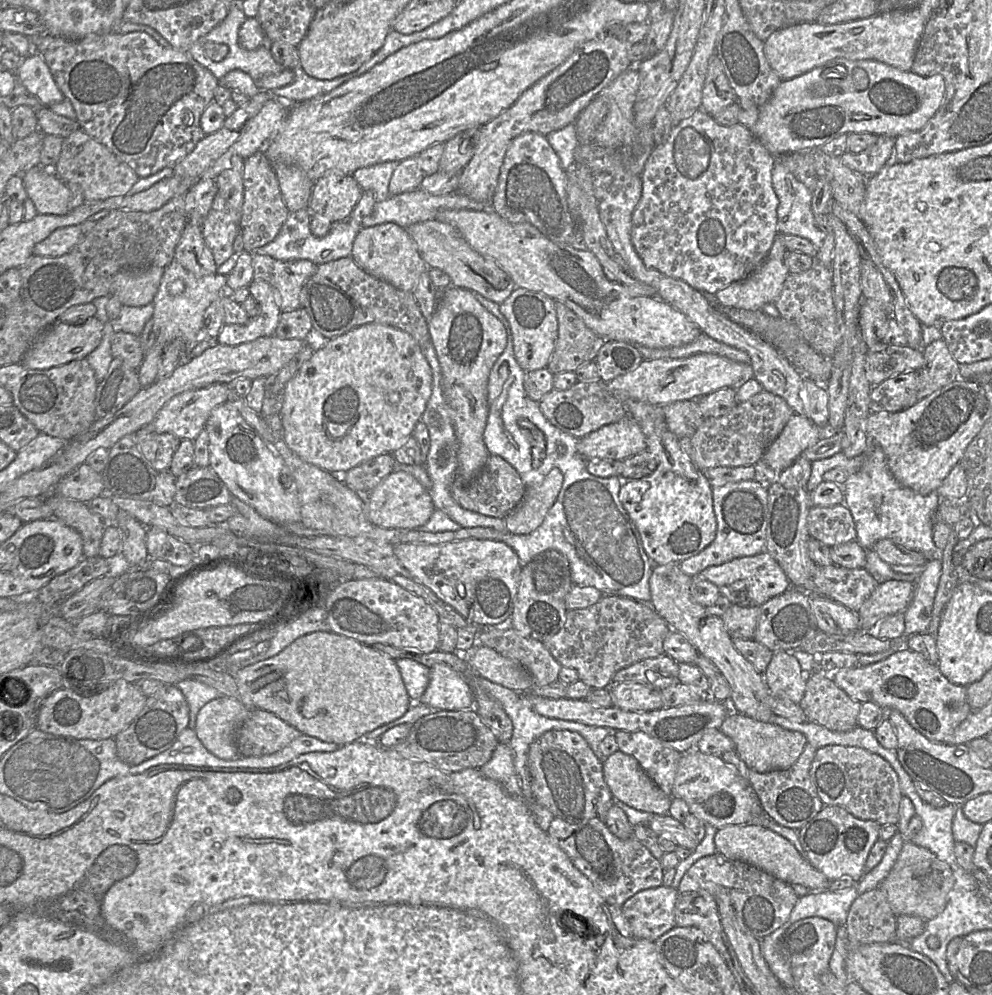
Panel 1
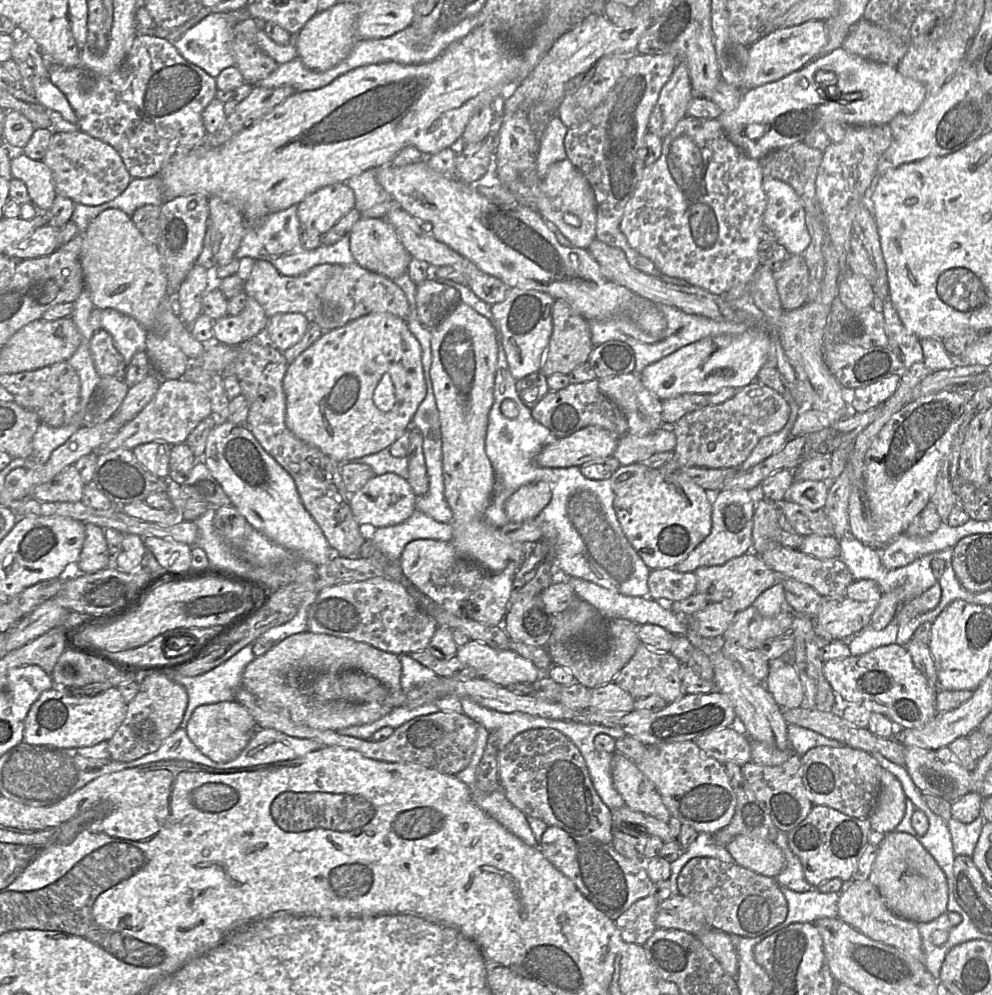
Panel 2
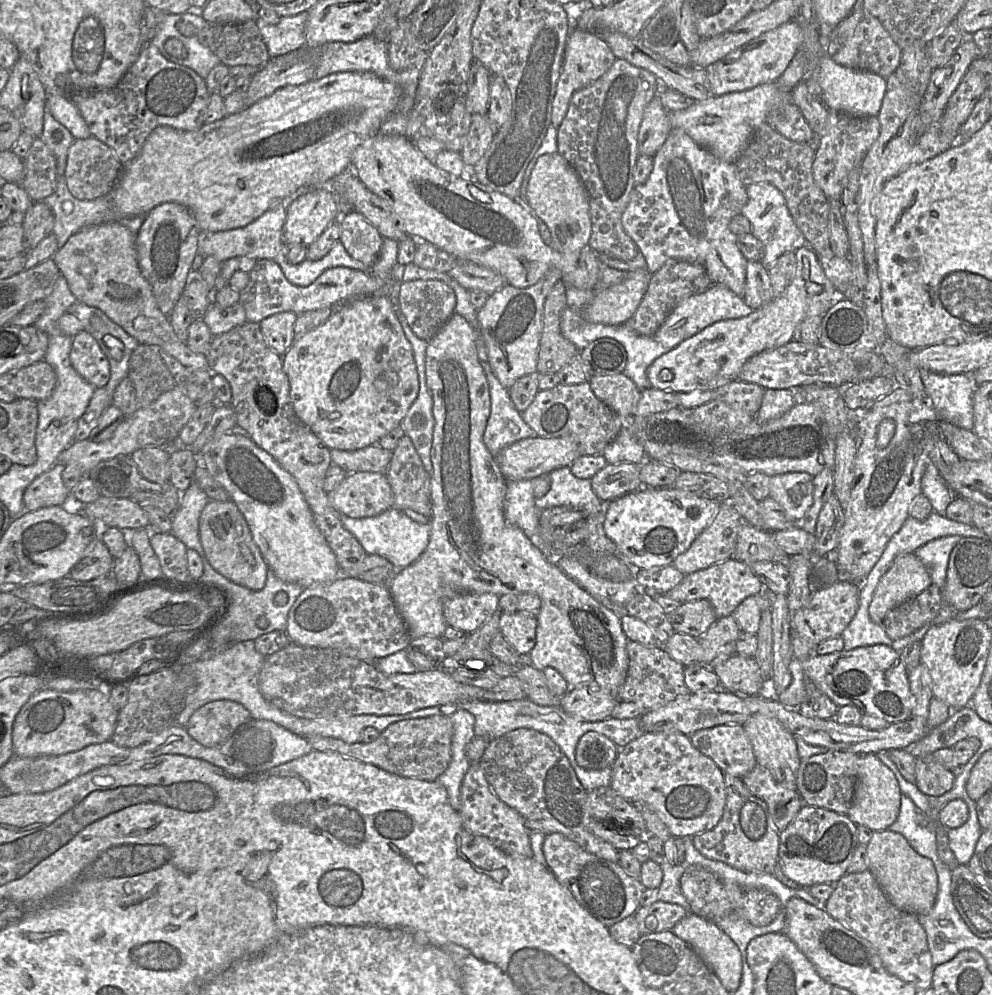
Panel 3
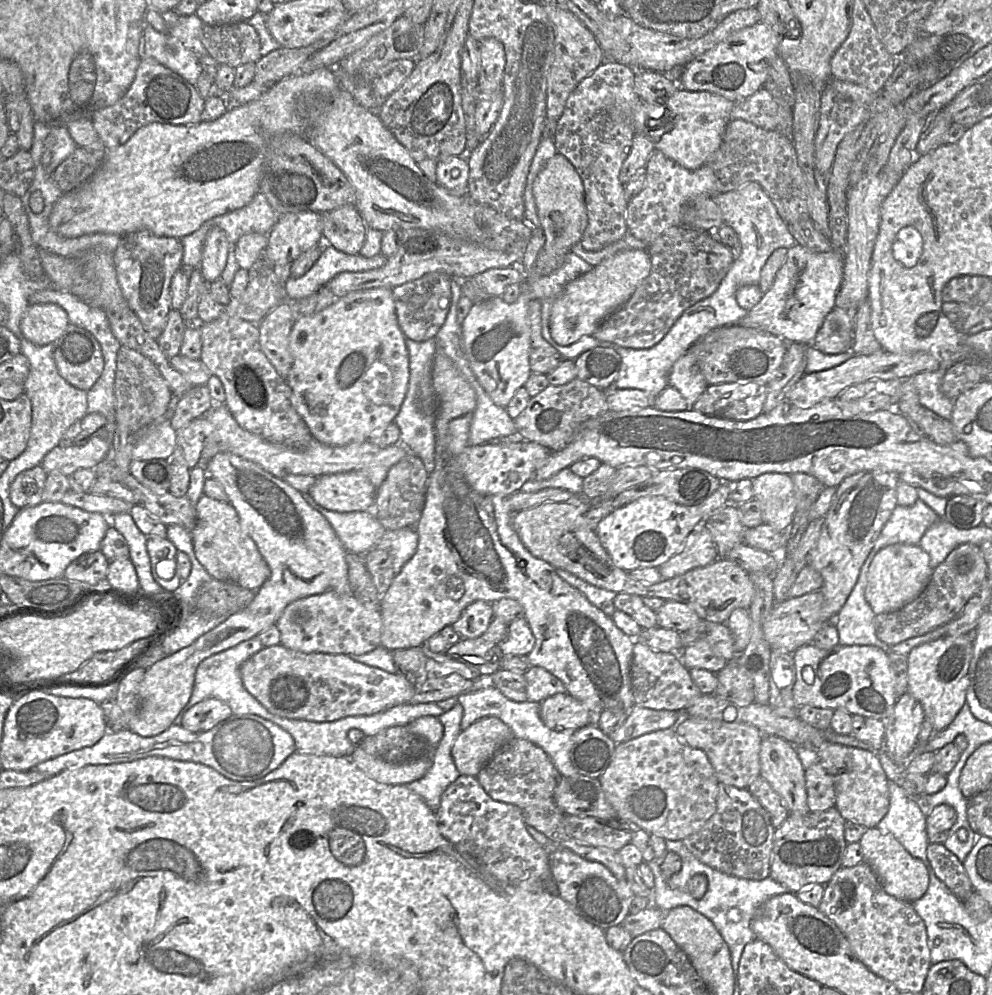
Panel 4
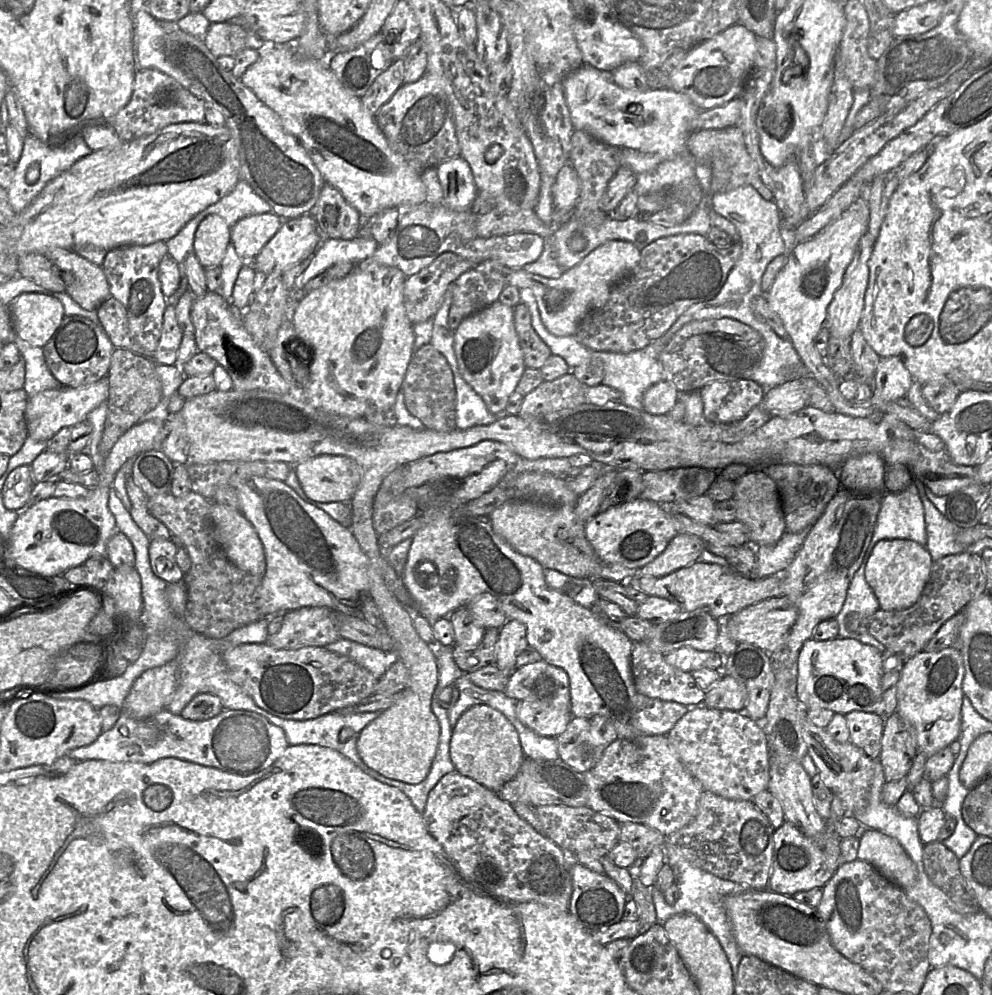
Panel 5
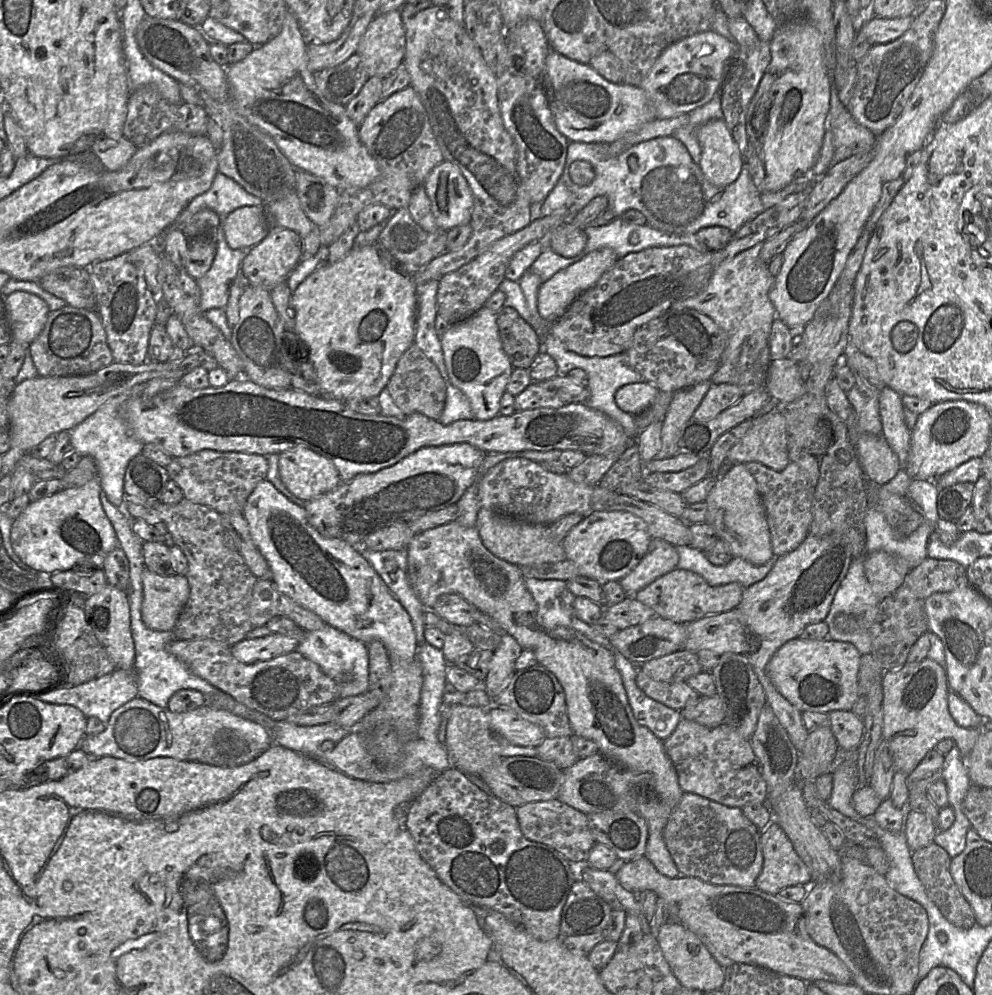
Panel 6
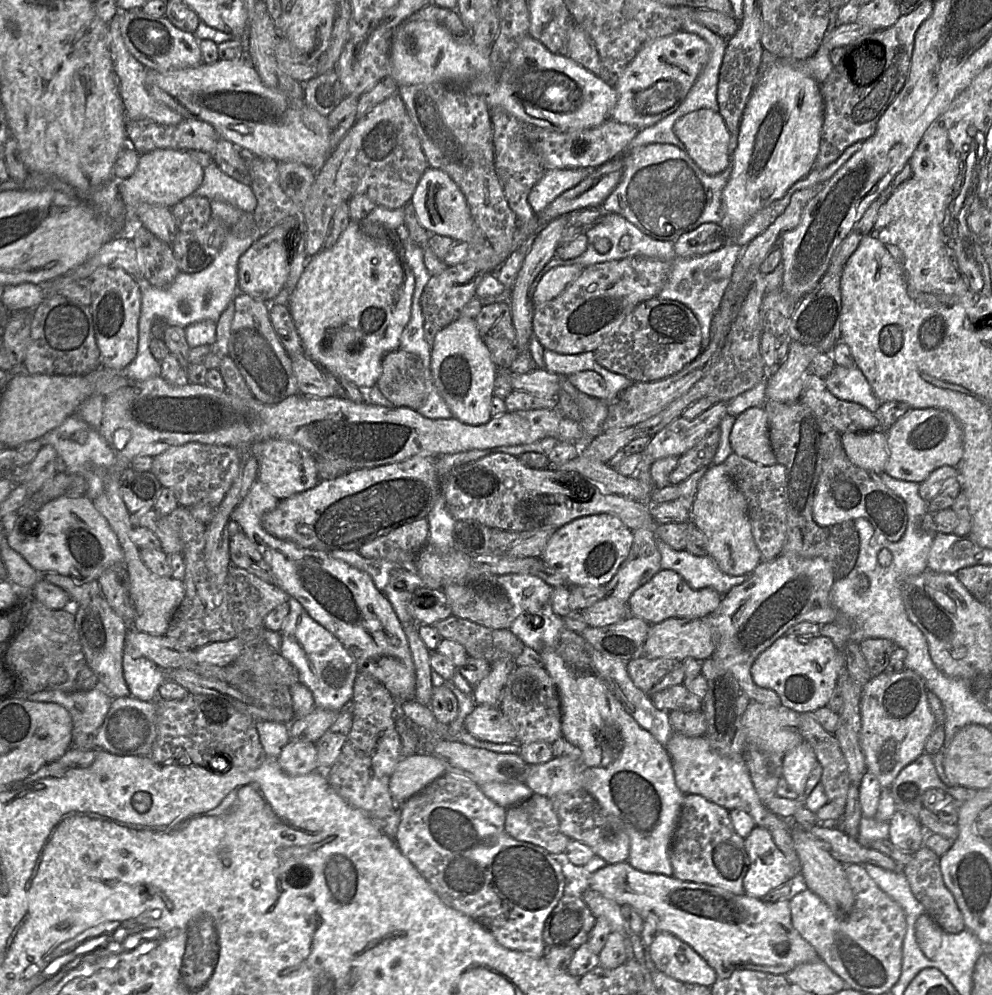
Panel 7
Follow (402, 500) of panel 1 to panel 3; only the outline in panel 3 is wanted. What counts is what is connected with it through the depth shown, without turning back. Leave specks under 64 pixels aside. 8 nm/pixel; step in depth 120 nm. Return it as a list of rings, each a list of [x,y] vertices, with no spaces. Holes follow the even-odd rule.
[[[377,472],[349,473],[328,498],[341,515],[356,519],[379,515],[394,505],[386,475]]]

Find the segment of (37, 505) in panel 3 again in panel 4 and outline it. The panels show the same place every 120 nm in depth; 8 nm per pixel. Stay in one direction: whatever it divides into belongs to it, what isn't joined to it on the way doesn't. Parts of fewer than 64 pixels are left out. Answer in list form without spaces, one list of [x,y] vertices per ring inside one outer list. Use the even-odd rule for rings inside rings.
[[[41,466],[19,473],[10,485],[11,502],[20,509],[40,504],[47,477]]]

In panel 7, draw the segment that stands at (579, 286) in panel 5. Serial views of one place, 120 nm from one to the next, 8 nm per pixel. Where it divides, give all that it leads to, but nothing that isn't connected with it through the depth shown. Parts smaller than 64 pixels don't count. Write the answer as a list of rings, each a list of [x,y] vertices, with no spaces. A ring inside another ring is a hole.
[[[573,264],[557,266],[540,280],[533,295],[534,306],[544,304],[558,296],[582,272],[584,266]]]

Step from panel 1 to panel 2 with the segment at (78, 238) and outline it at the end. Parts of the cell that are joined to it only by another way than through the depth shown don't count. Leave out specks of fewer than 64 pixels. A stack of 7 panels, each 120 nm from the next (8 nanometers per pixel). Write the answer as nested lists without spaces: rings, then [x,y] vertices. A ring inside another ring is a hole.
[[[50,225],[40,227],[18,244],[7,247],[4,255],[17,261],[51,255],[60,247],[59,232],[60,228]]]

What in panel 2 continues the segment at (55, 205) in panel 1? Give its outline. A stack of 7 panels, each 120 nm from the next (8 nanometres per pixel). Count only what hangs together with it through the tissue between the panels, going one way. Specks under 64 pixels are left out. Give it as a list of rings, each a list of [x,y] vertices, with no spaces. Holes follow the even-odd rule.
[[[15,153],[10,161],[10,171],[12,178],[21,180],[26,185],[31,202],[38,212],[47,212],[57,196],[49,167],[43,161]]]

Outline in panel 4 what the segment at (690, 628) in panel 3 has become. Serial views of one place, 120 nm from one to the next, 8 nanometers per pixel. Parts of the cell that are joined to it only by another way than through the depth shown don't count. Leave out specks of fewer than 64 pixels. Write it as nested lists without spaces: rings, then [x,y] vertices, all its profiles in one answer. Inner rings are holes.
[[[666,601],[655,612],[658,627],[677,632],[692,628],[701,619],[687,604],[676,601]]]

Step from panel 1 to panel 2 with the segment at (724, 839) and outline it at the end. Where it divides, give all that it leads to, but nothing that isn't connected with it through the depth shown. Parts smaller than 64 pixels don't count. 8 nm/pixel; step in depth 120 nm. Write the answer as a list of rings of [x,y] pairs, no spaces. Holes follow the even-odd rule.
[[[739,835],[725,848],[735,863],[767,877],[777,877],[786,865],[782,850],[774,842]]]

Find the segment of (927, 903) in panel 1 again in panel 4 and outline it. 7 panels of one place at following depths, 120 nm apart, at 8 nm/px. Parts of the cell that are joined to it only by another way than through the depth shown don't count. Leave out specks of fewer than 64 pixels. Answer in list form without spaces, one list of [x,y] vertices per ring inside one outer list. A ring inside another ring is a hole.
[[[877,827],[867,828],[859,844],[864,862],[871,866],[887,894],[910,903],[925,894],[929,885],[927,867],[920,859],[913,857],[892,834],[883,833]]]

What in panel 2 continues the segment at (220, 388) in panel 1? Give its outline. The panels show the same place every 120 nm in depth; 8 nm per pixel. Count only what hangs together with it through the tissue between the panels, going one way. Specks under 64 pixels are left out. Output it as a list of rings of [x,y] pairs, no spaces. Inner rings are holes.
[[[183,379],[162,380],[151,401],[120,429],[117,435],[97,453],[119,448],[133,450],[150,442],[166,442],[171,446],[185,443],[190,433],[205,418],[213,415],[206,389]]]

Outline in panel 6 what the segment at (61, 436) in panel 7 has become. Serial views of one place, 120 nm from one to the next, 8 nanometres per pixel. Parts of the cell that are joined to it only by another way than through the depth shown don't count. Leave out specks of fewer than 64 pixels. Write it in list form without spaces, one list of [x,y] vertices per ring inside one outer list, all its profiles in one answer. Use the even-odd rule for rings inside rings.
[[[124,395],[111,398],[68,432],[74,451],[81,457],[90,456],[94,459],[101,489],[108,500],[125,513],[125,471],[130,460],[142,452],[145,444],[133,435],[126,420],[120,417],[120,405],[124,399]]]

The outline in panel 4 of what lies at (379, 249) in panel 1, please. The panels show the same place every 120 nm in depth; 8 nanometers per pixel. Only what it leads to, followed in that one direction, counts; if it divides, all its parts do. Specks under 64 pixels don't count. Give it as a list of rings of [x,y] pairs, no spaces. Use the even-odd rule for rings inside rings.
[[[345,205],[322,214],[322,238],[347,254],[359,254],[368,229],[355,206]]]

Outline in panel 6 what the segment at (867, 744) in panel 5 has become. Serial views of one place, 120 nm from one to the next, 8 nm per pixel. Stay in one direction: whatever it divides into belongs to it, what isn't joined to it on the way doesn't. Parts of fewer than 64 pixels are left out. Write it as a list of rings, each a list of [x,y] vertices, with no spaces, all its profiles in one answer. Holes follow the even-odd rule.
[[[835,710],[828,715],[840,749],[856,753],[864,733],[862,720],[851,710]]]

